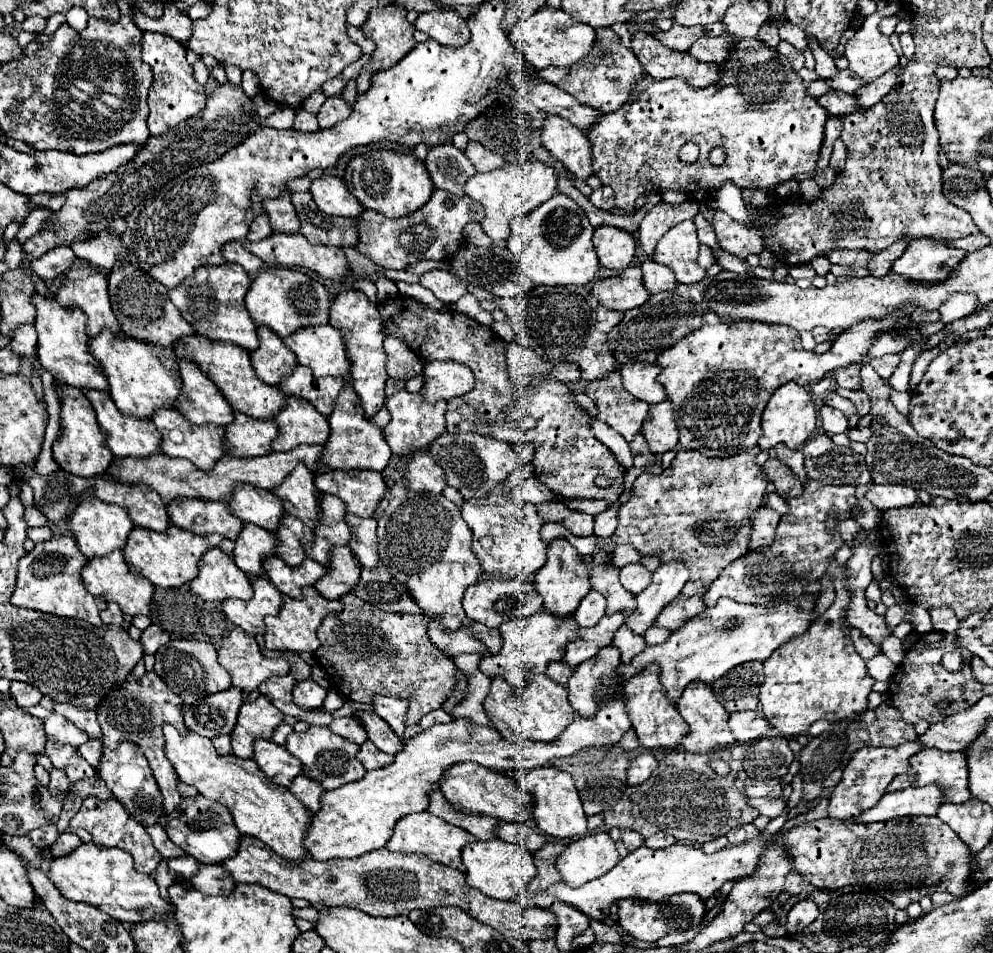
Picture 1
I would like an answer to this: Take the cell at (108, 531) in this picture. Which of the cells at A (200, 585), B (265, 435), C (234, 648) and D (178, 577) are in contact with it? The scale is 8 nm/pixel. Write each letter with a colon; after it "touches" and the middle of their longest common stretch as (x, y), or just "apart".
A: apart
B: apart
C: apart
D: touches (127, 537)

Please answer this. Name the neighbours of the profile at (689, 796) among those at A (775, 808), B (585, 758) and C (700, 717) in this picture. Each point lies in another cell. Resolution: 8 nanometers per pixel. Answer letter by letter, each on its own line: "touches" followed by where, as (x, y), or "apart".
A: touches (766, 797)
B: touches (608, 808)
C: touches (691, 752)

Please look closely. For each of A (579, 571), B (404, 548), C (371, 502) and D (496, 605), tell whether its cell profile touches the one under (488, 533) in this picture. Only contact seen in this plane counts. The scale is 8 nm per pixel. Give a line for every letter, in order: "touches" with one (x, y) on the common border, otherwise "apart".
A: touches (545, 561)
B: touches (470, 539)
C: apart
D: touches (512, 578)

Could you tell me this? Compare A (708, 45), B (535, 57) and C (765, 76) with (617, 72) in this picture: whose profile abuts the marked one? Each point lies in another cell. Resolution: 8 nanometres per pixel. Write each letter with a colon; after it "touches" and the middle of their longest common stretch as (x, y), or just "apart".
A: apart
B: touches (574, 62)
C: touches (629, 101)

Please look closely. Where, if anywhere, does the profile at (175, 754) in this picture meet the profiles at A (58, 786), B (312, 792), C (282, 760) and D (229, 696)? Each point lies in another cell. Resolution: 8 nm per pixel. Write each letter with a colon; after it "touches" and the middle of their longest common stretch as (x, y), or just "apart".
A: apart
B: touches (299, 800)
C: touches (267, 777)
D: touches (199, 734)

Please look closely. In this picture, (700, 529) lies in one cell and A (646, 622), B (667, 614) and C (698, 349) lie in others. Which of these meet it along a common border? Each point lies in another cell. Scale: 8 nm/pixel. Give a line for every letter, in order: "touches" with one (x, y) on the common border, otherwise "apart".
A: touches (686, 567)
B: touches (692, 596)
C: touches (716, 457)

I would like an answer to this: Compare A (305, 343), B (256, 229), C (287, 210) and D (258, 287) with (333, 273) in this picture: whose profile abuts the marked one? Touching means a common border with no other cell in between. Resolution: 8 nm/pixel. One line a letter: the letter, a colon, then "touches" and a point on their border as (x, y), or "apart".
A: apart
B: touches (259, 240)
C: touches (285, 232)
D: touches (297, 268)

